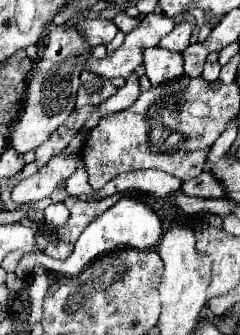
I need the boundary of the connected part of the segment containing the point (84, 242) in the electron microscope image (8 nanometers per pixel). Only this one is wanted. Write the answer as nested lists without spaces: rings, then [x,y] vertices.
[[[122,198],[110,210],[106,210],[96,220],[92,220],[92,224],[80,234],[80,238],[74,246],[74,252],[66,260],[54,260],[46,254],[30,254],[30,256],[24,256],[22,262],[28,270],[34,264],[42,264],[48,270],[64,274],[64,276],[78,276],[100,254],[106,254],[106,252],[110,252],[118,246],[132,246],[132,248],[140,248],[140,250],[152,248],[160,242],[160,238],[162,238],[162,220],[160,220],[160,216],[150,206],[146,206],[144,202],[140,202],[136,198]]]

